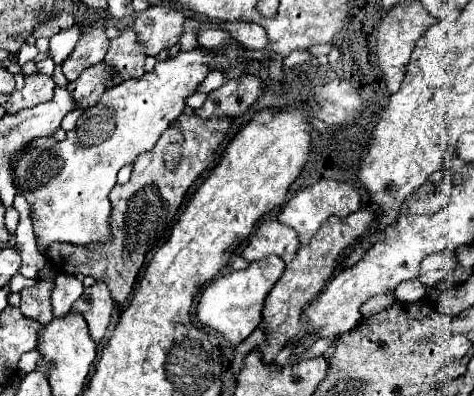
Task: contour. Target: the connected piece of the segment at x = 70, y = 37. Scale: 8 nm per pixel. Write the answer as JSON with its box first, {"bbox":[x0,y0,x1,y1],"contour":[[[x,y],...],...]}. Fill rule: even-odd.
{"bbox":[51,24,81,64],"contour":[[[75,24],[73,28],[63,30],[51,38],[51,58],[55,64],[63,64],[63,60],[73,50],[73,44],[77,42],[79,34],[81,34],[81,28],[79,28],[79,24]]]}

